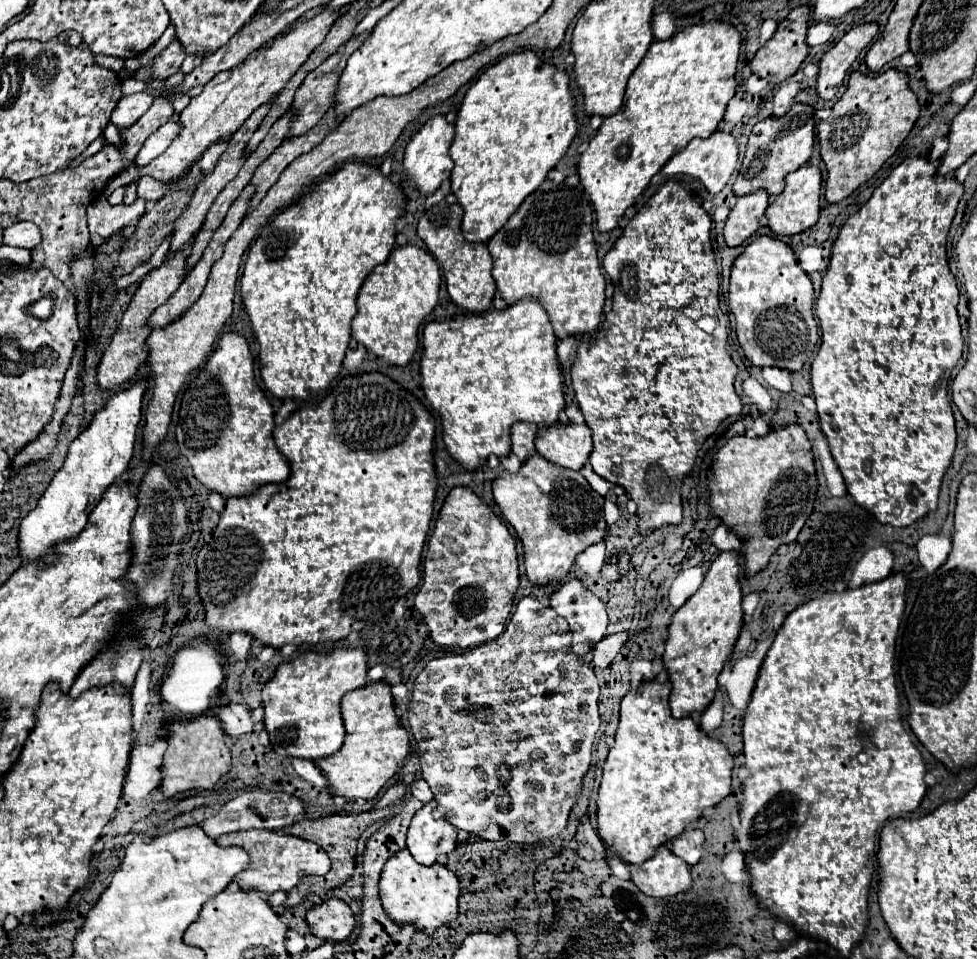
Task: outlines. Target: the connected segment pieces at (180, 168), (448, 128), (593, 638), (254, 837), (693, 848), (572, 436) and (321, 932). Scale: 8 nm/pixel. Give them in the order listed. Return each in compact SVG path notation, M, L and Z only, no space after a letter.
M322 9L316 13L312 19L296 21L286 33L274 37L266 49L258 49L252 55L248 55L240 65L236 65L230 71L222 71L214 75L206 85L204 91L196 97L190 99L188 107L180 113L180 131L176 139L170 143L170 147L152 159L144 169L135 164L125 168L118 175L110 179L103 190L103 194L108 197L112 191L118 187L128 185L134 179L145 175L150 175L158 181L172 181L174 177L182 175L188 167L192 167L198 157L214 143L220 141L222 135L234 133L250 113L254 113L266 99L274 97L284 89L284 85L290 81L290 77L300 69L302 63L310 57L310 53L324 41L328 29L332 23L340 17L340 9Z
M434 115L424 123L424 127L408 143L406 155L404 155L404 169L422 195L434 193L440 187L440 183L450 177L450 171L452 171L450 145L452 145L452 139L454 139L454 123L448 123L444 115Z
M570 579L558 589L554 589L554 593L550 595L550 607L568 621L572 631L572 651L576 655L584 657L588 651L596 647L600 639L606 637L606 625L608 625L606 605L590 589L586 589L580 579Z
M248 829L248 831L236 831L226 833L216 839L220 847L242 847L250 855L250 863L244 871L234 875L234 883L242 891L260 891L260 893L274 893L274 891L290 891L302 877L308 875L326 875L330 871L330 859L326 851L322 851L316 843L294 839L290 835L282 835L280 831L268 831L268 829Z
M686 829L678 839L672 841L670 851L688 865L696 865L704 851L704 833L700 829Z
M554 423L538 429L536 449L552 463L578 471L590 457L592 433L586 423Z
M326 899L312 907L306 915L310 933L324 941L346 941L354 929L354 915L350 907L340 899Z

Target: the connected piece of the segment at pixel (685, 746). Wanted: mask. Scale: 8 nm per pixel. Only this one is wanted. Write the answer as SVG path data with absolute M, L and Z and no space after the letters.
M648 681L624 695L620 725L604 763L596 831L608 851L628 865L642 865L656 847L678 837L704 809L730 795L734 759L726 745L702 733L692 717L674 719L668 697L670 681Z

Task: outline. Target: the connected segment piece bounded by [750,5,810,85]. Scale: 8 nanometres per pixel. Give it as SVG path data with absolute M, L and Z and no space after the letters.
M798 5L796 9L792 9L788 13L788 17L778 25L774 37L770 41L766 41L758 53L754 55L750 67L752 67L752 73L766 79L770 85L778 85L782 81L786 81L788 77L792 77L802 61L806 59L808 55L808 43L806 43L806 31L808 31L808 21L810 21L810 11L808 11L808 5Z

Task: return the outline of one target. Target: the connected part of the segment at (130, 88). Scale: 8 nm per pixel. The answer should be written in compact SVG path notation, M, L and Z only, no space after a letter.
M135 79L123 80L122 82L122 93L123 95L134 94L147 90L148 87L143 81Z

